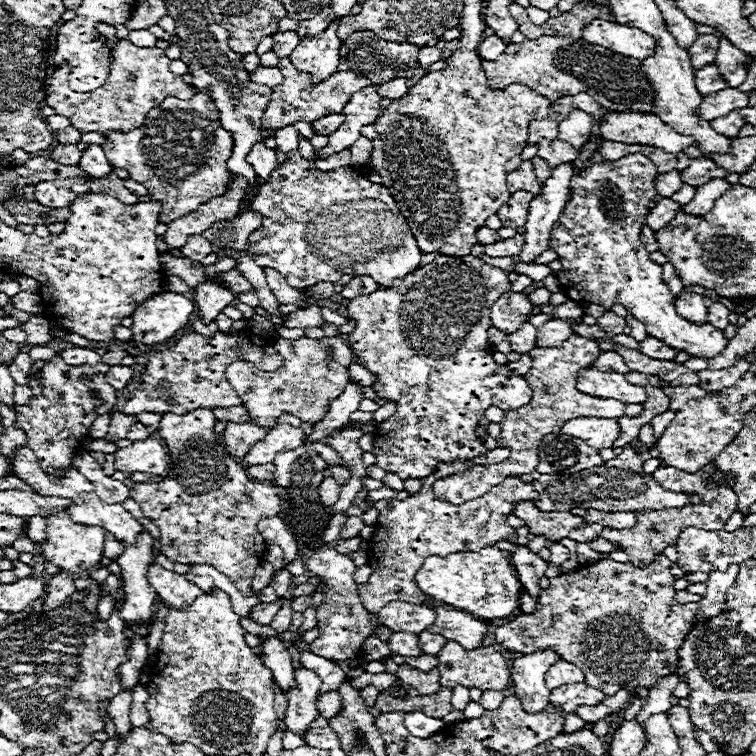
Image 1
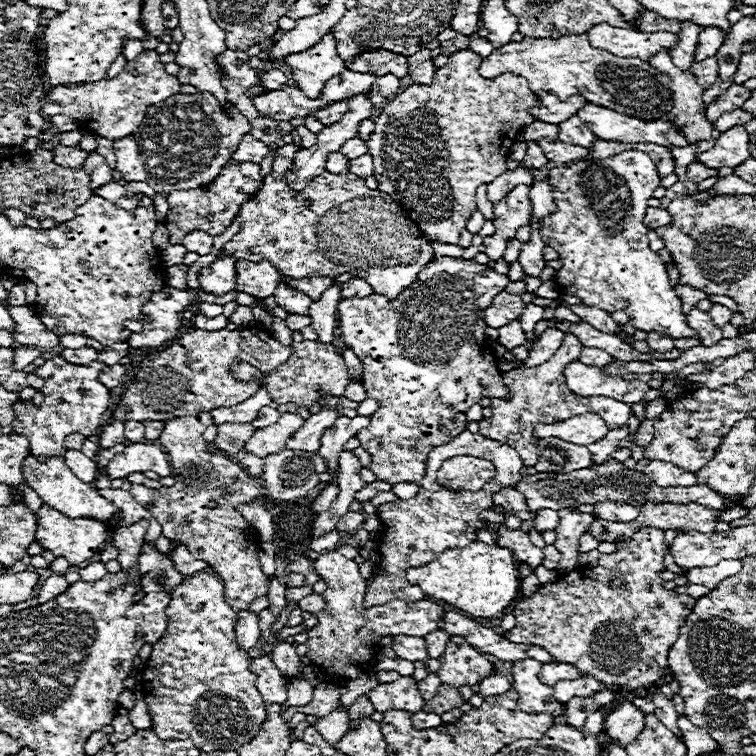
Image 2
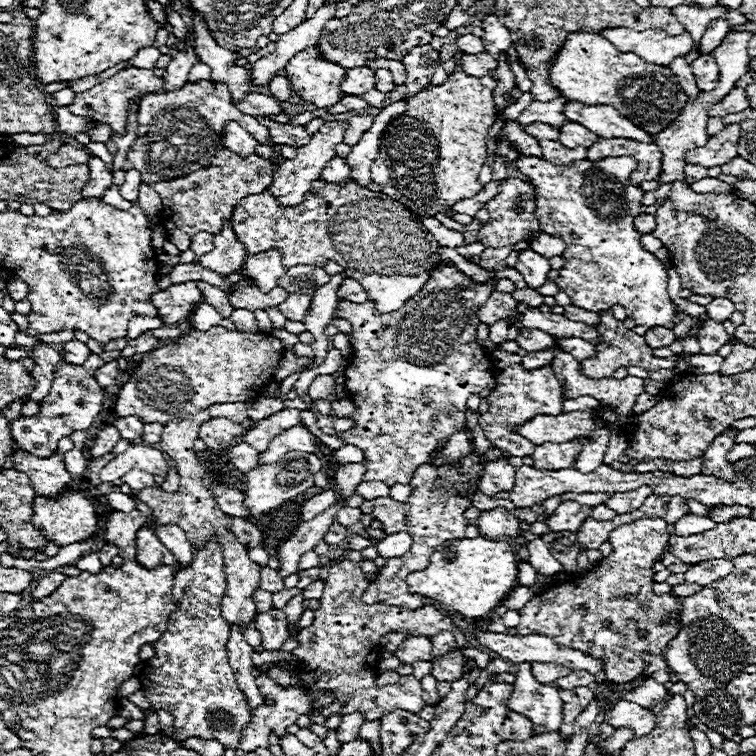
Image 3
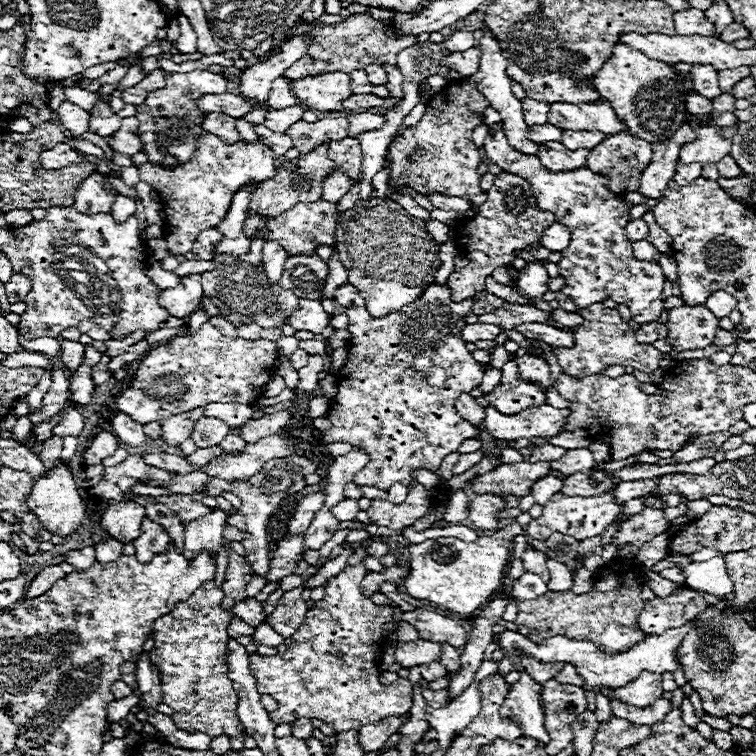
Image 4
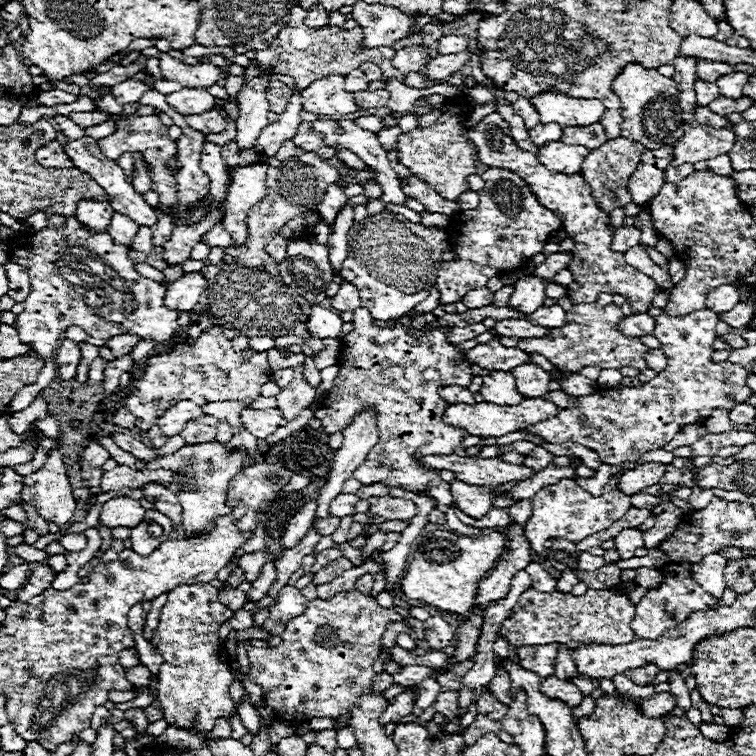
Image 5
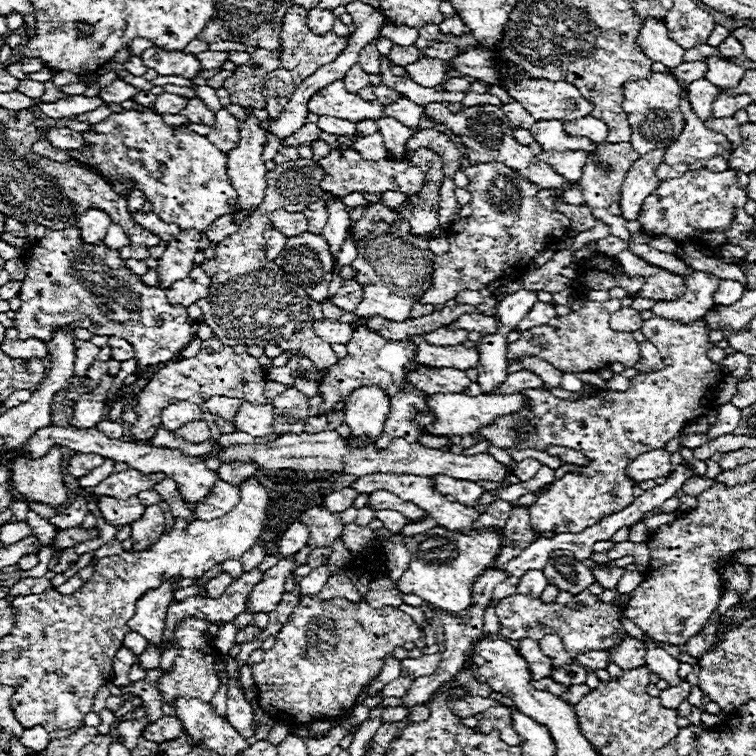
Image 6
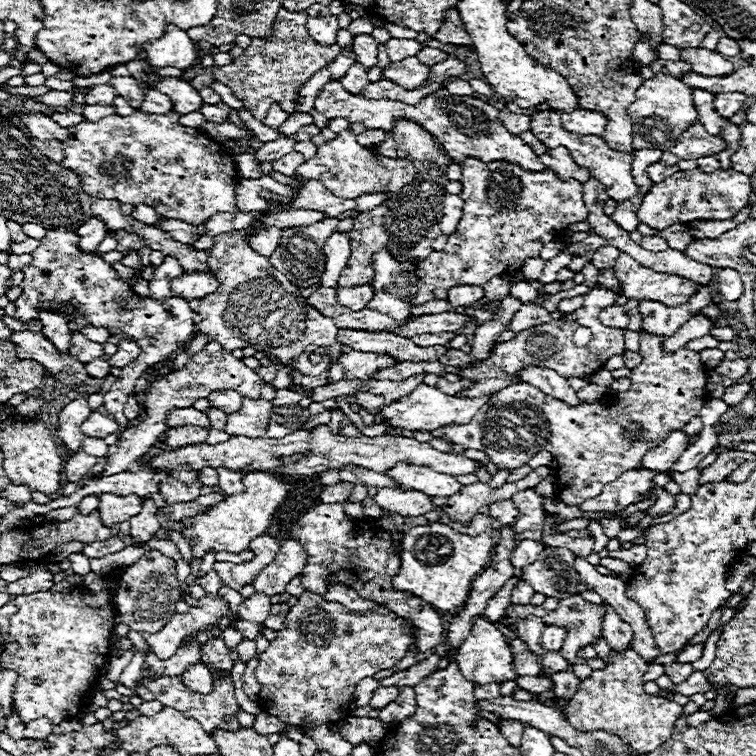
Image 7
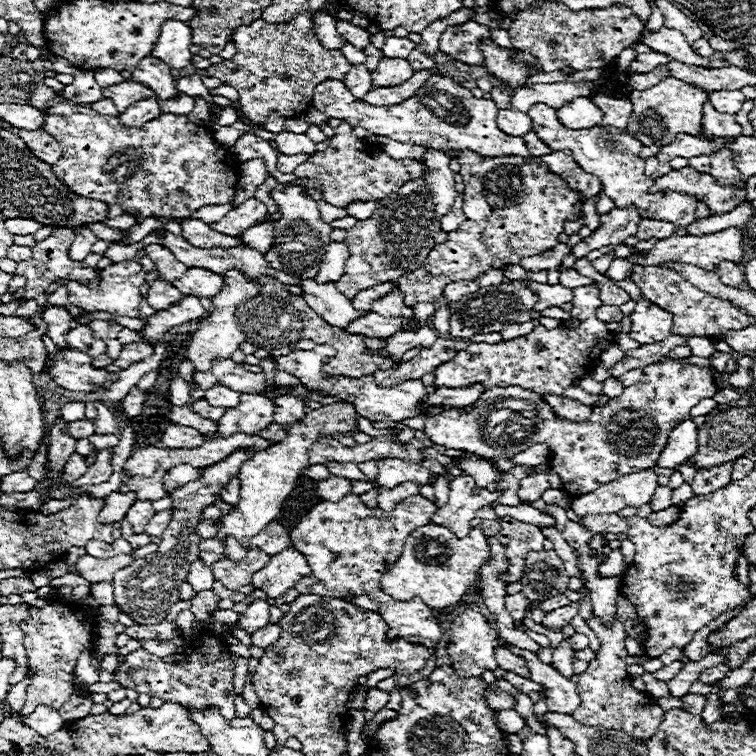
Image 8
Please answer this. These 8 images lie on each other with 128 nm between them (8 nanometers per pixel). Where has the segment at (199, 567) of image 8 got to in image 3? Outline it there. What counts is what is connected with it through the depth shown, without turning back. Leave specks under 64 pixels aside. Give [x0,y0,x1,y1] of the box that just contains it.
[256,608,290,650]

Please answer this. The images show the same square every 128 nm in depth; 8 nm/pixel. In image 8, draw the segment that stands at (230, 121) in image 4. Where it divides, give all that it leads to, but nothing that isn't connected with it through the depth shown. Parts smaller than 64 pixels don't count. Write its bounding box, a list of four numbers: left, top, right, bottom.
[132,56,180,100]

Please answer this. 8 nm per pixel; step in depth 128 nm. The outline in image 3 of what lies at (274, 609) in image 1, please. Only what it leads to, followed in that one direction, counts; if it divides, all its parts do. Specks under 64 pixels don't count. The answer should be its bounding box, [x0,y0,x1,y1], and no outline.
[228,626,264,706]

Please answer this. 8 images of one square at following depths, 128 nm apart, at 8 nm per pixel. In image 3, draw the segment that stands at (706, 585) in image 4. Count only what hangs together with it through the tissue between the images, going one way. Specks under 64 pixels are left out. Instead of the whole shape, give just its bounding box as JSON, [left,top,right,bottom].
[684,560,732,586]

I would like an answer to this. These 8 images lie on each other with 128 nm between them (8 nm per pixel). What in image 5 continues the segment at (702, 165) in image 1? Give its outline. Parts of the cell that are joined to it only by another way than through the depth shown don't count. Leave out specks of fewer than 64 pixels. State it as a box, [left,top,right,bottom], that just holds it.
[666,164,694,182]

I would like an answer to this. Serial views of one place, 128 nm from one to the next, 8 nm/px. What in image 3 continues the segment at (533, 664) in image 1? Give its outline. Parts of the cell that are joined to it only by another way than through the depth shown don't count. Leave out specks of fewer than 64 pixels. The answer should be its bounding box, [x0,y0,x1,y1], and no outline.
[508,664,562,732]

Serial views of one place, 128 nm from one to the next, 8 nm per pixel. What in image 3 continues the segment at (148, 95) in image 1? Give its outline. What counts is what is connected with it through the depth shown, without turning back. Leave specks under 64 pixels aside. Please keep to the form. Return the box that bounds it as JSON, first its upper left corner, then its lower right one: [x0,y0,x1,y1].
[70,68,164,136]

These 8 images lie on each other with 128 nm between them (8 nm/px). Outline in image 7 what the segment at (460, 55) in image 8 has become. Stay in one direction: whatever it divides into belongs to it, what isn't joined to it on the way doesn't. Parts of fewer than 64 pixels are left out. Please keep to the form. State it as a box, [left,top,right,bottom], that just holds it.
[434,10,472,48]

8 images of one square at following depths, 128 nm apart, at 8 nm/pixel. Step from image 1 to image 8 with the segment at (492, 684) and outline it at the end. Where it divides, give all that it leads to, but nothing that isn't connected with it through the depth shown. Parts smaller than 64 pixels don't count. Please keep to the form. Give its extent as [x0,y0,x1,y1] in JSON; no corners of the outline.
[364,688,390,712]

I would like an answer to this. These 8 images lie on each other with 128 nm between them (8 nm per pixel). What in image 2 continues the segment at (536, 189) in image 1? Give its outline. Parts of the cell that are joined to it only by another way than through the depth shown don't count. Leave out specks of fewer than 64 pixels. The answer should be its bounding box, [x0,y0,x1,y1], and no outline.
[488,168,534,202]

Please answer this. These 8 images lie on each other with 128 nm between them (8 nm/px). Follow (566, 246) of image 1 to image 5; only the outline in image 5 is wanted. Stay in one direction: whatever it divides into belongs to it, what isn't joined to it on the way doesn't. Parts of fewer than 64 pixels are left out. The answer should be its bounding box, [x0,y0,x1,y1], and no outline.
[468,112,660,312]

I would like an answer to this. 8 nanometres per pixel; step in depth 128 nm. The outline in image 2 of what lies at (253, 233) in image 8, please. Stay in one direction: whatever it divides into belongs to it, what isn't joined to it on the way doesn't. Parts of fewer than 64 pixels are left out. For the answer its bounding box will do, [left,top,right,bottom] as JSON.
[236,262,284,298]

